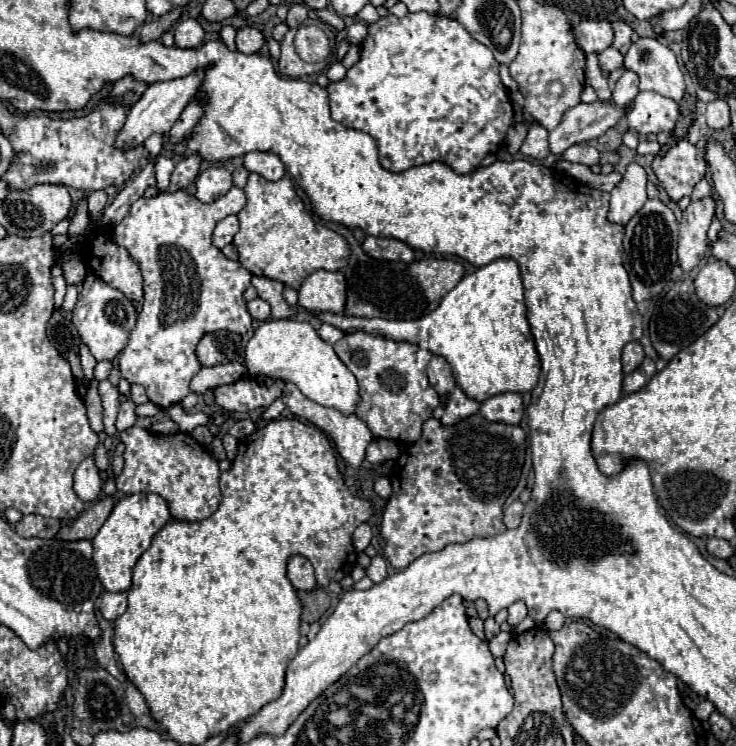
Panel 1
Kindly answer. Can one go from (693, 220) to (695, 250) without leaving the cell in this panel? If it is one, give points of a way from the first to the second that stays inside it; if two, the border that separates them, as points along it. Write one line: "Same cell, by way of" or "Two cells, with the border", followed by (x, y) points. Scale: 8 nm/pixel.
Same cell, by way of (687, 236)

